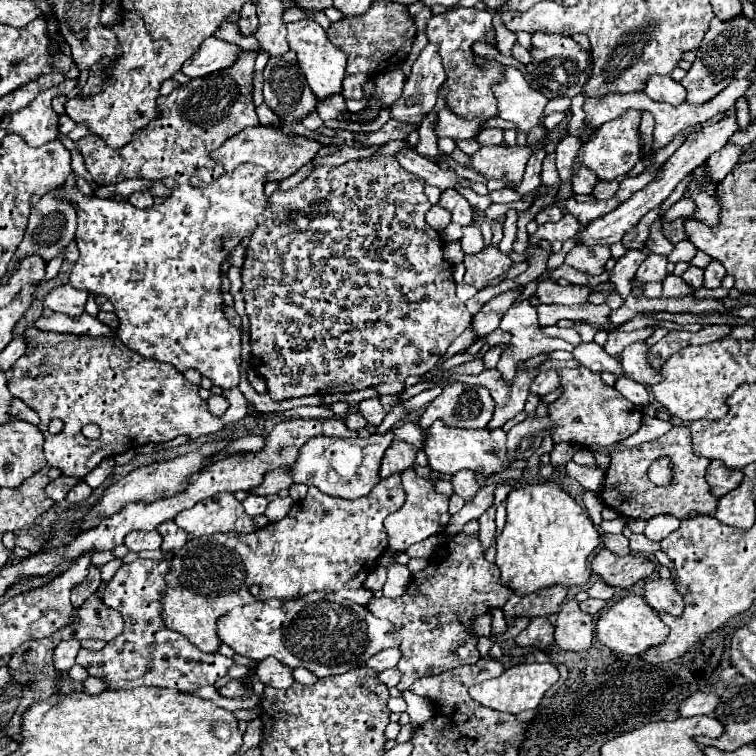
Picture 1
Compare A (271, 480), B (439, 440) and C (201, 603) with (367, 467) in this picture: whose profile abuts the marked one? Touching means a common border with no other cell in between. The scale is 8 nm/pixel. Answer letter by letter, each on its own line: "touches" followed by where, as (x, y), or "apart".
A: touches (289, 474)
B: apart
C: touches (341, 497)

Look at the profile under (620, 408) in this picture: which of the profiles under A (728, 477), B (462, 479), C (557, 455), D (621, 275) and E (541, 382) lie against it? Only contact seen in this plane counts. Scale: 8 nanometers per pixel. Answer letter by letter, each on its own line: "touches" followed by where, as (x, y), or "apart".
A: apart
B: apart
C: touches (569, 442)
D: apart
E: touches (559, 377)

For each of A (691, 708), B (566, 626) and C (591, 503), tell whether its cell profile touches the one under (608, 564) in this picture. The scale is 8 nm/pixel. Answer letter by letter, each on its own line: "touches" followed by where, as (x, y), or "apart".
A: apart
B: apart
C: apart

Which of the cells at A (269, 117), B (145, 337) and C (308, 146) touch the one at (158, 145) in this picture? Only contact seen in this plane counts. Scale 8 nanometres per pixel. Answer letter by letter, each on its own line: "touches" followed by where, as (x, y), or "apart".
A: touches (257, 115)
B: touches (200, 186)
C: touches (226, 141)

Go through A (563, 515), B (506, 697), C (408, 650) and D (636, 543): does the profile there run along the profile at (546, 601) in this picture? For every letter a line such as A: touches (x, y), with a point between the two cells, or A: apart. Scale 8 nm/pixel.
A: touches (540, 588)
B: apart
C: touches (506, 600)
D: apart

